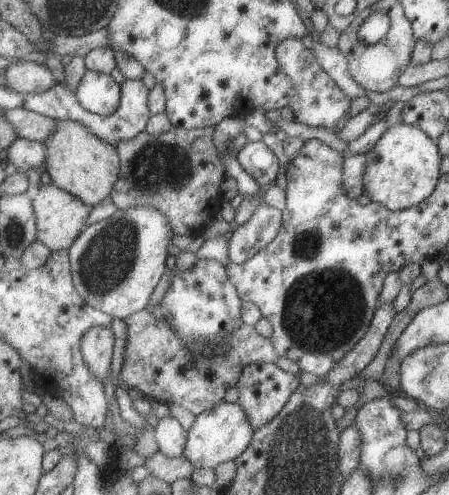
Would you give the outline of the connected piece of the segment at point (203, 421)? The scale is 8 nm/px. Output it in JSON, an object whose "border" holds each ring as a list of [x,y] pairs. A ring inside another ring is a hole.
{"border":[[[239,400],[235,403],[223,401],[218,406],[211,408],[210,411],[201,412],[197,417],[195,417],[195,421],[189,430],[189,439],[186,445],[185,456],[194,463],[196,469],[214,469],[216,466],[220,466],[222,462],[228,462],[228,460],[235,461],[240,455],[243,455],[252,442],[255,430],[256,429],[253,427],[246,409]]]}

